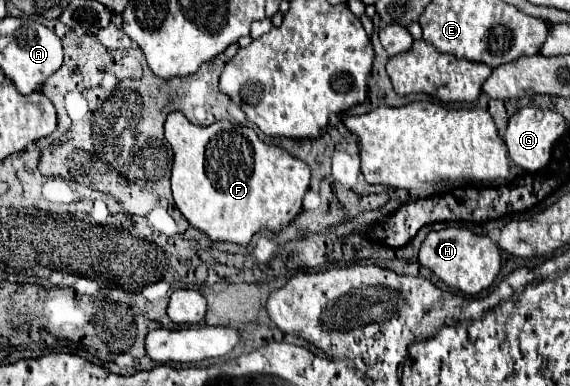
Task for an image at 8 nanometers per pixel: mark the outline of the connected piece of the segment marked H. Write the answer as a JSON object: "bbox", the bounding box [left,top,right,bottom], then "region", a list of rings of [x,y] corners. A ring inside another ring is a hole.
{"bbox":[420,227,502,295],"region":[[[448,227],[428,233],[420,247],[420,265],[430,269],[448,287],[458,289],[464,295],[478,295],[494,283],[502,267],[502,257],[500,249],[496,247],[496,243],[490,241],[490,237],[476,235],[464,227]]]}

